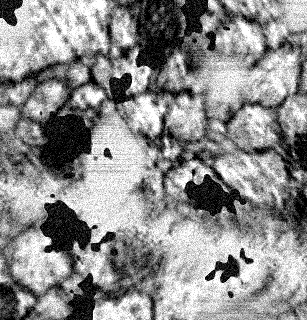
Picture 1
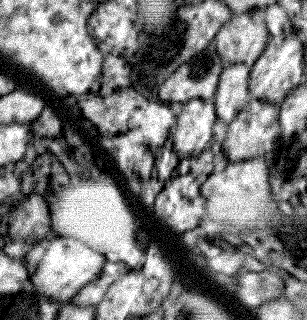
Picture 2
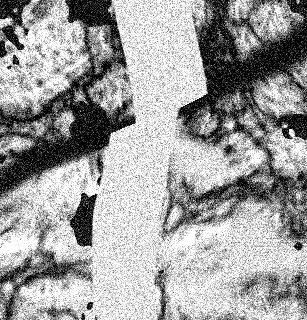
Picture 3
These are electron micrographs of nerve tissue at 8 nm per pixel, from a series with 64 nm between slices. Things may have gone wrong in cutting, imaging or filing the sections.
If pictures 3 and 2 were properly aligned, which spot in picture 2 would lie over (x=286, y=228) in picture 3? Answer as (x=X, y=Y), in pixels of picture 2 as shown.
(x=252, y=263)

